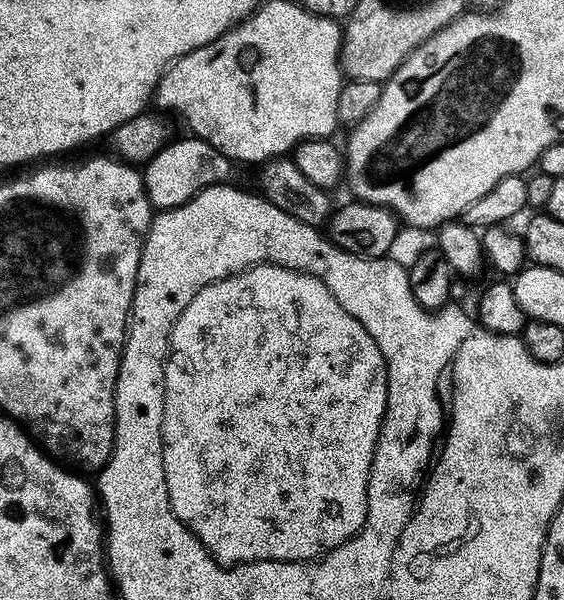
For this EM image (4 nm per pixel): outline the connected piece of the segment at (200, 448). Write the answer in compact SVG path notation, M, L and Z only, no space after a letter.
M263 262L261 266L250 266L239 274L230 274L227 278L222 278L218 282L208 284L188 300L188 308L180 312L176 324L170 333L170 350L166 354L166 371L164 372L164 416L162 417L162 459L164 460L164 480L168 488L168 500L170 501L170 511L186 525L202 542L202 547L215 558L219 564L229 568L235 564L245 564L247 562L308 562L311 563L322 557L324 554L335 550L340 544L344 544L348 539L357 534L360 527L366 523L366 493L368 492L368 480L370 479L370 469L372 460L376 452L378 437L382 431L382 421L386 411L386 401L388 400L388 384L386 383L386 361L376 348L376 340L368 336L368 328L356 320L356 316L344 312L340 308L340 300L332 296L332 292L316 276L305 274L299 270L293 270L287 266L275 266L272 262Z

